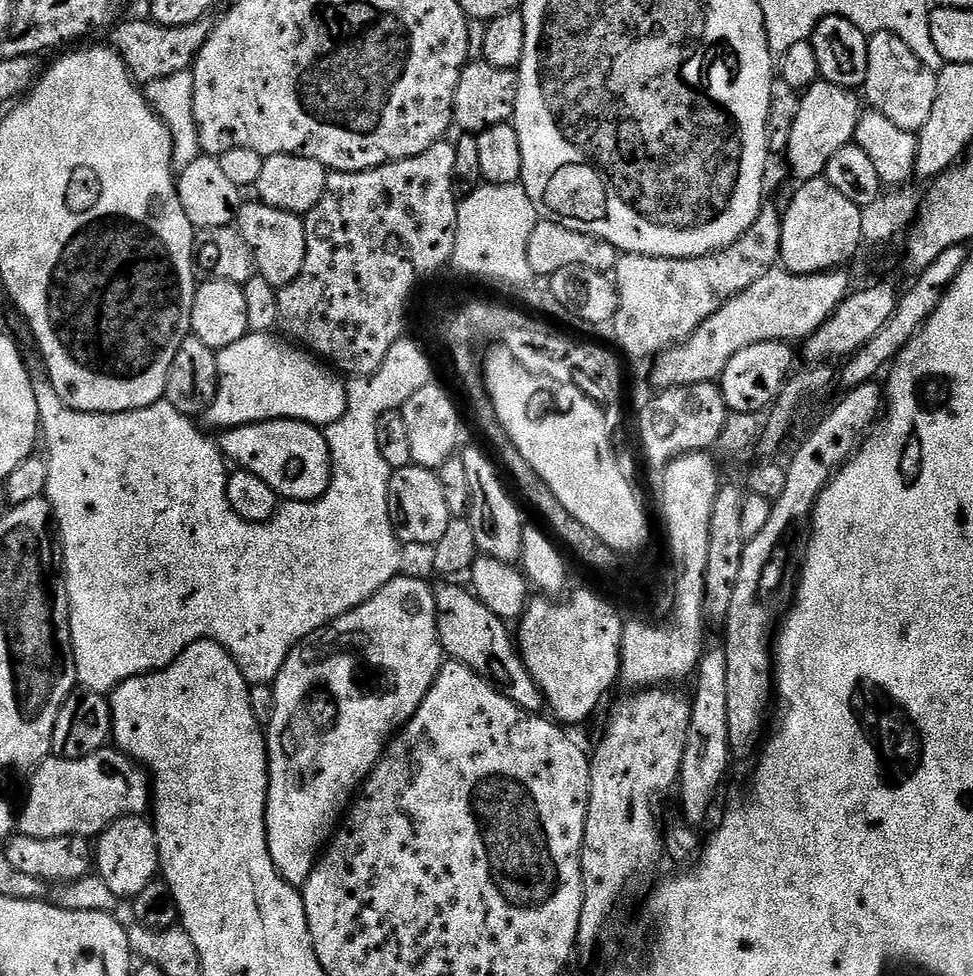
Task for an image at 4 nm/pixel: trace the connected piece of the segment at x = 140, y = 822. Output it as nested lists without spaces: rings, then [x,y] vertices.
[[[120,816],[95,841],[94,868],[102,882],[114,890],[116,897],[135,898],[142,894],[142,890],[146,890],[146,886],[150,886],[160,872],[155,824],[144,816]]]

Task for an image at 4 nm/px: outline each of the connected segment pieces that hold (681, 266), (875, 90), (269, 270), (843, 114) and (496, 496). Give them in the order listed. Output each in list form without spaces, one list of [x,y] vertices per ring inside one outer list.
[[[772,202],[765,203],[754,226],[721,252],[698,258],[658,258],[621,255],[614,279],[618,290],[618,314],[612,324],[617,335],[615,347],[628,356],[655,358],[674,344],[690,338],[730,298],[742,294],[758,278],[777,267],[782,242],[782,212]]]
[[[889,32],[871,33],[868,49],[870,66],[862,89],[867,107],[878,114],[886,114],[886,118],[901,130],[920,133],[922,126],[926,126],[926,118],[930,118],[930,110],[934,110],[934,98],[938,94],[936,73],[916,57],[914,50],[910,50],[902,38]]]
[[[259,199],[241,203],[234,227],[246,238],[246,246],[250,246],[250,254],[256,263],[256,271],[270,286],[277,290],[285,288],[298,274],[302,274],[302,262],[306,262],[306,230],[304,216],[295,212],[278,210],[274,206],[266,206]]]
[[[821,79],[811,84],[809,88],[805,88],[800,96],[798,114],[794,118],[794,127],[790,133],[786,153],[789,173],[795,179],[797,176],[797,181],[800,182],[823,177],[830,158],[834,158],[838,150],[853,143],[861,115],[862,100],[855,91],[834,86]]]
[[[466,448],[462,455],[466,462],[466,474],[470,478],[472,499],[472,508],[468,511],[467,519],[474,526],[474,538],[483,555],[498,558],[507,564],[516,564],[522,554],[522,534],[526,527],[524,516],[520,513],[519,506],[512,501],[511,494],[504,489],[504,484],[496,473],[497,465],[488,461],[488,456],[482,449]]]

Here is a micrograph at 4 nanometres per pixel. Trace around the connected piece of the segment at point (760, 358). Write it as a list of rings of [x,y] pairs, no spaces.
[[[767,340],[754,346],[746,346],[746,350],[738,350],[738,354],[734,354],[730,362],[726,362],[726,370],[721,374],[718,383],[722,398],[726,398],[729,413],[763,413],[771,409],[793,371],[792,348],[791,343],[782,340]]]

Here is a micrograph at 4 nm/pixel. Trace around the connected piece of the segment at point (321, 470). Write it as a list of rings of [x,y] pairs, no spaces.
[[[263,420],[257,424],[244,424],[241,428],[230,428],[221,431],[218,436],[218,443],[221,452],[224,454],[225,461],[231,462],[237,469],[249,472],[250,474],[258,474],[258,478],[262,478],[262,482],[266,482],[266,486],[270,486],[270,490],[274,490],[277,496],[283,498],[285,501],[317,500],[318,497],[326,494],[326,490],[332,481],[332,455],[328,449],[328,443],[326,442],[324,433],[317,425],[307,424],[305,420]]]

